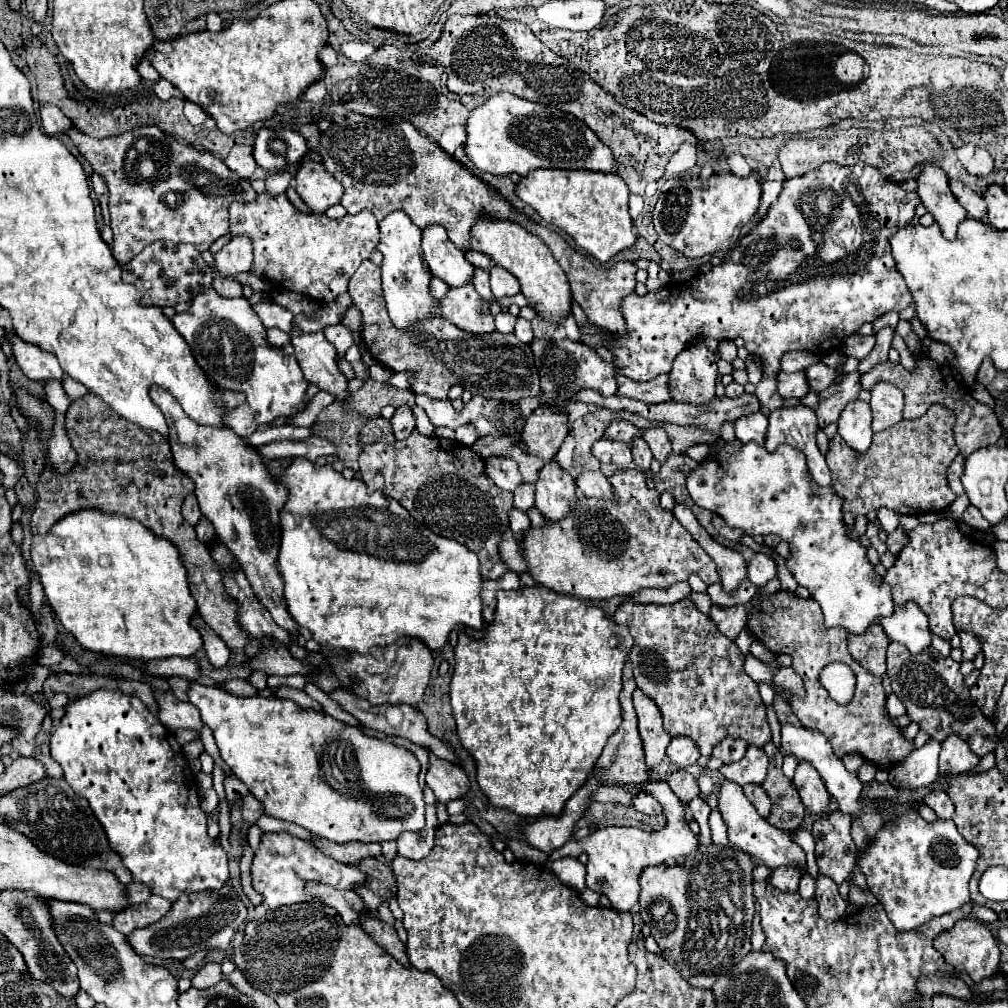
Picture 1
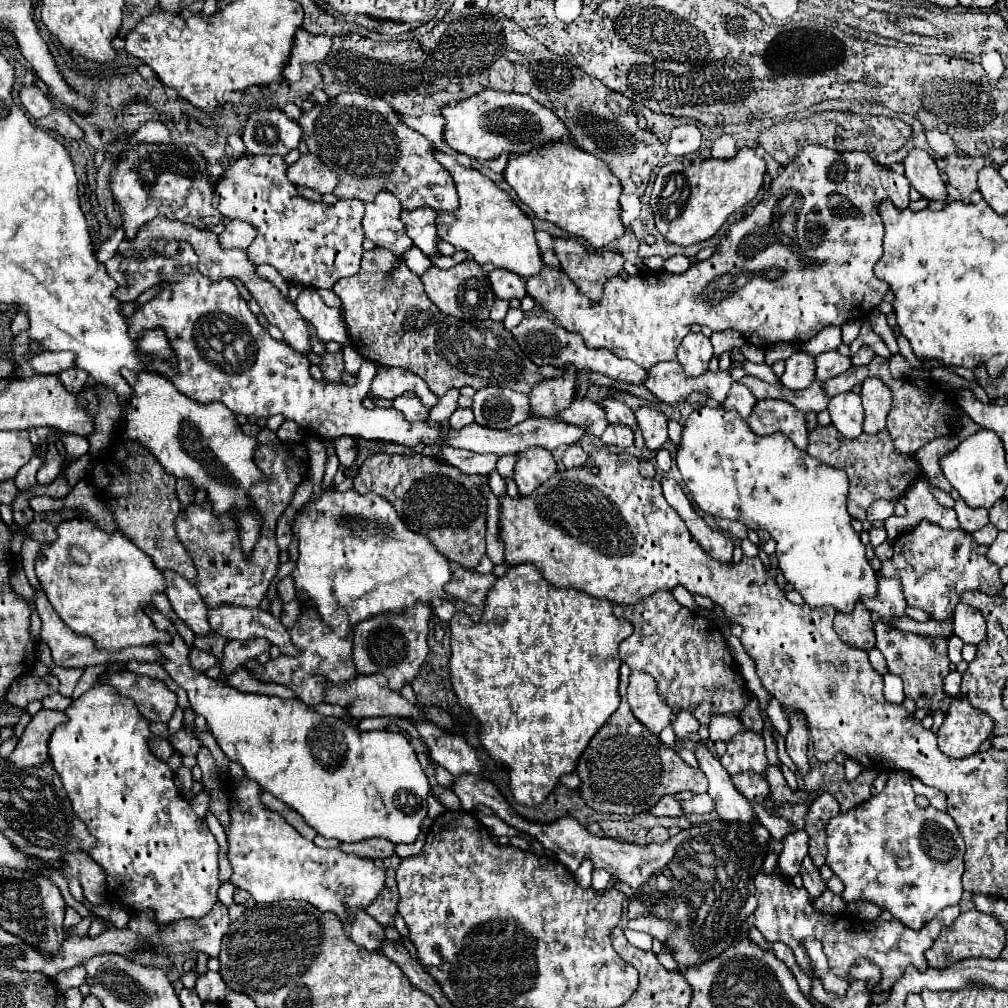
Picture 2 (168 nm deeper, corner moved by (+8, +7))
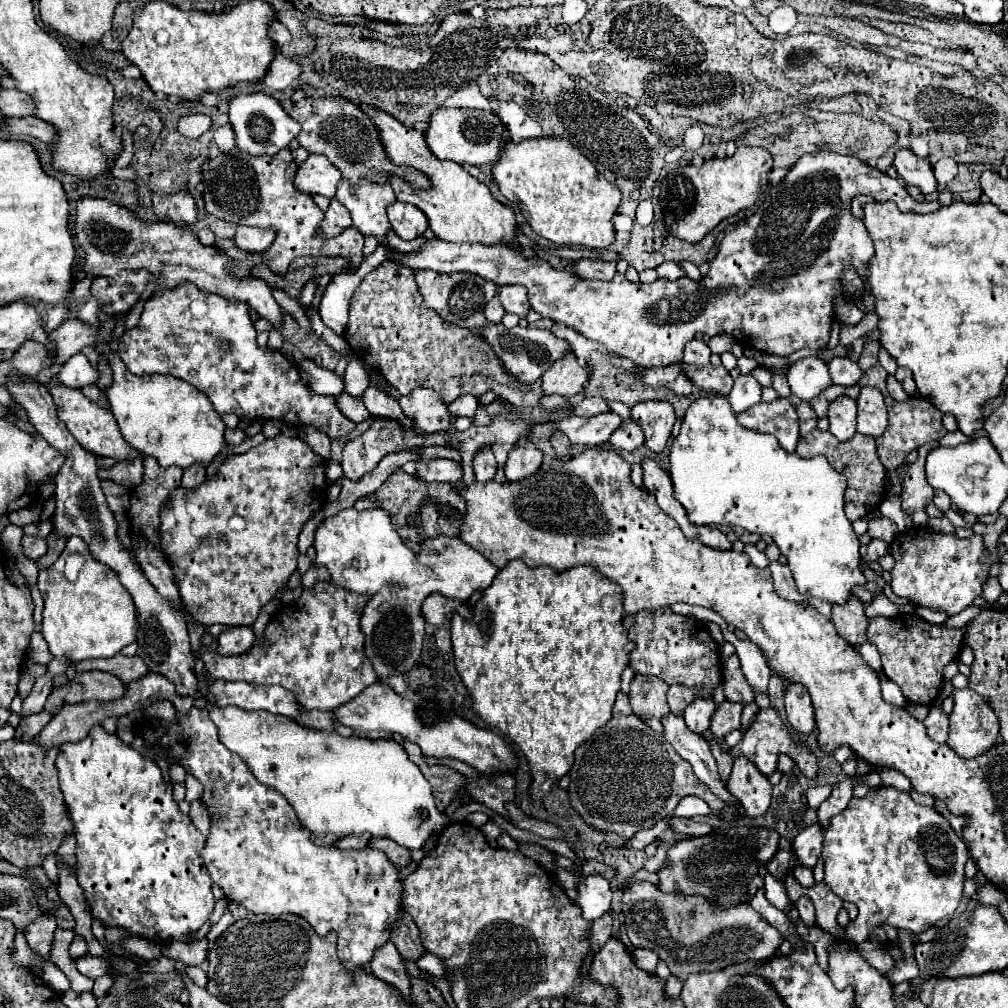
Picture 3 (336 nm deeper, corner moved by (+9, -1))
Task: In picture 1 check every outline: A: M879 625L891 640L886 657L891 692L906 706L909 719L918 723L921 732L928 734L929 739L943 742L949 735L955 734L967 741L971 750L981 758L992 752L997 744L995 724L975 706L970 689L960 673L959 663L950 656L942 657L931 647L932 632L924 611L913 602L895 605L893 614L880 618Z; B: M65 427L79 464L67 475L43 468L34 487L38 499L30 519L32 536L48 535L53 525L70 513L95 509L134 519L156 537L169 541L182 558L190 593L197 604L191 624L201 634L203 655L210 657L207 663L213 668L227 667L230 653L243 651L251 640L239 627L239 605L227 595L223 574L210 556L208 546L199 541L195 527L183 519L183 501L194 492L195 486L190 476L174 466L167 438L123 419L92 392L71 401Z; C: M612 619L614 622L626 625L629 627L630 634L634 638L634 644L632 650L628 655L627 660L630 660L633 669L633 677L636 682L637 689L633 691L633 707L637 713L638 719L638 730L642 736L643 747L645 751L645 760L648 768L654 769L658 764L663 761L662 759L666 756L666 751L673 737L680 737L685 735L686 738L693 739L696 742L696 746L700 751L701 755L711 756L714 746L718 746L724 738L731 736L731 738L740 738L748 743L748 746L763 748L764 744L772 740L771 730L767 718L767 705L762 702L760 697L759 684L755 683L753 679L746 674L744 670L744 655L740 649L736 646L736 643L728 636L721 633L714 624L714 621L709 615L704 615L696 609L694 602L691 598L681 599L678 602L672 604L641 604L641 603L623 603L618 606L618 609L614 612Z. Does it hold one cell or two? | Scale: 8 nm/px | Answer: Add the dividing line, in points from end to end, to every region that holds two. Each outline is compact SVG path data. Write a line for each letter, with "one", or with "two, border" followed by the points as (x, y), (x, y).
A: two, border (891, 641), (901, 642), (913, 654), (918, 654), (930, 646)
B: two, border (197, 611), (199, 616), (231, 651)
C: two, border (637, 688), (645, 692), (652, 700), (661, 714), (663, 728), (672, 737)

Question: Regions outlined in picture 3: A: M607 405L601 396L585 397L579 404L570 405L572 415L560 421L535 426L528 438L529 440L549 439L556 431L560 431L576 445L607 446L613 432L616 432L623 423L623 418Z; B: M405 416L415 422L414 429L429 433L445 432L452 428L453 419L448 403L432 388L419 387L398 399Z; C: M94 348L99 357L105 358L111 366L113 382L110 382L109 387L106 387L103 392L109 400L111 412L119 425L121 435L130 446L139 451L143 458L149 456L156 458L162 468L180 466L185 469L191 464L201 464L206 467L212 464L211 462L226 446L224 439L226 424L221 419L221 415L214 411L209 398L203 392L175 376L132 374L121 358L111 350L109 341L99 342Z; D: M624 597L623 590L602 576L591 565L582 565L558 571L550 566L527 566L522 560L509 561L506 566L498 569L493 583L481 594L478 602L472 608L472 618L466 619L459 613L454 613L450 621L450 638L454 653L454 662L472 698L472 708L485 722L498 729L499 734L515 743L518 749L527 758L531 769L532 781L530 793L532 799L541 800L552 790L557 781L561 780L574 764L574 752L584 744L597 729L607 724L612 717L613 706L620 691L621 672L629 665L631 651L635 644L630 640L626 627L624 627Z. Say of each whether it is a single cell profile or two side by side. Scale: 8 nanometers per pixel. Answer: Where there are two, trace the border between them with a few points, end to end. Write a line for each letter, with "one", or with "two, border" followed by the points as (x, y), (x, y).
A: two, border (610, 409), (602, 410), (592, 416), (571, 415)
B: one
C: one
D: one

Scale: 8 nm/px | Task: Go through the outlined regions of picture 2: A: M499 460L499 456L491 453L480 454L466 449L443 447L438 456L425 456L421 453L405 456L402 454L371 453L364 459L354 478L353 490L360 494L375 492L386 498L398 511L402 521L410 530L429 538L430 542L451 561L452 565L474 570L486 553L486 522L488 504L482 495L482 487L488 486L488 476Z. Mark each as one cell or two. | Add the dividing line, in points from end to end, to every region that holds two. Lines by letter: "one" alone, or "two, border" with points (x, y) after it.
A: two, border (437, 456), (439, 459), (453, 464), (468, 474), (483, 474), (487, 476)

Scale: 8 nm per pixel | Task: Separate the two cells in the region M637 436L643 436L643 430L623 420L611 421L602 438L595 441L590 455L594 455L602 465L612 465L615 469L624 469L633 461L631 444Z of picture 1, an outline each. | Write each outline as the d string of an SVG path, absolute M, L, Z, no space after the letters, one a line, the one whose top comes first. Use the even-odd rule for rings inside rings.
M623 420L611 421L602 434L602 438L623 441L627 444L633 444L633 440L637 436L643 436L643 430L635 428L634 424Z
M600 438L591 447L590 455L594 455L602 465L612 465L615 469L624 469L633 461L631 444Z

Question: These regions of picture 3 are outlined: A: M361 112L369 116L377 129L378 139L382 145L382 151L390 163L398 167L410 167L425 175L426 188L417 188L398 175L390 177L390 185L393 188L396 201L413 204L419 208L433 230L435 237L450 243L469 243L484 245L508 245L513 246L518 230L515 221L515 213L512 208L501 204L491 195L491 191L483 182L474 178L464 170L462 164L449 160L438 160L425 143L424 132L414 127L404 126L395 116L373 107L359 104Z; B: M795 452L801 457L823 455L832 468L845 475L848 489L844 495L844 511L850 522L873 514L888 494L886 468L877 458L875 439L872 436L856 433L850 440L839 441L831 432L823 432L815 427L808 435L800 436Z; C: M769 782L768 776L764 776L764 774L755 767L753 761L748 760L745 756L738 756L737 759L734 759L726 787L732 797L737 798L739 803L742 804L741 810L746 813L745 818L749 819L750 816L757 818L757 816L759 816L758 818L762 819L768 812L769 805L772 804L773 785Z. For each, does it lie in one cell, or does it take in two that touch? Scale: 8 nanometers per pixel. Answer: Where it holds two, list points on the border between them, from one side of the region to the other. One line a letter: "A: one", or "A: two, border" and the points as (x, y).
A: one
B: one
C: one

